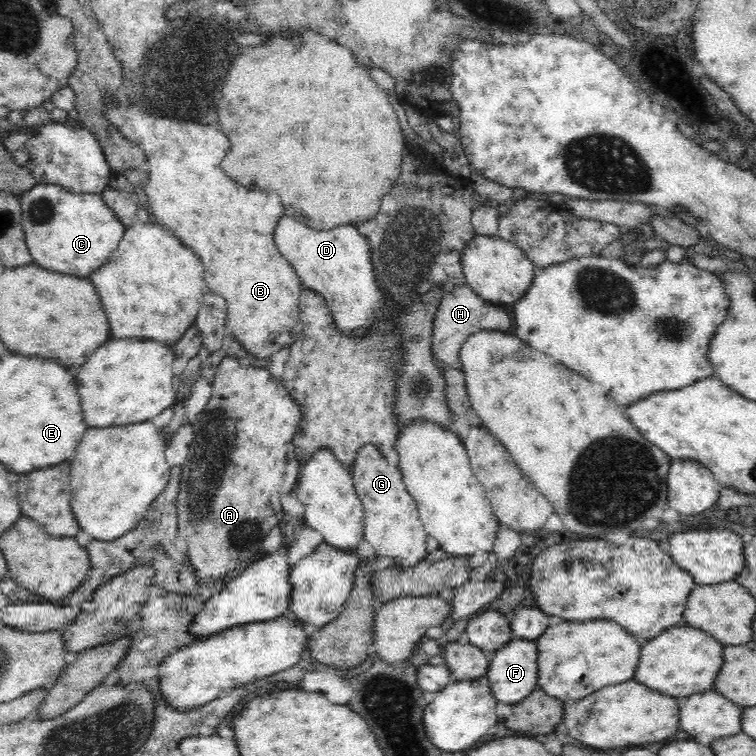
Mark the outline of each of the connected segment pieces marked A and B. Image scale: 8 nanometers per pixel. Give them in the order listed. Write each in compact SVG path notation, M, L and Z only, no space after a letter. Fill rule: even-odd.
M228 355L220 361L211 383L214 384L214 394L206 410L200 414L204 428L196 432L188 454L190 460L181 466L182 482L176 500L178 536L186 540L190 563L199 585L205 590L210 584L226 578L239 564L248 566L264 556L264 538L283 519L282 494L295 489L302 468L301 464L296 464L298 458L292 444L302 416L282 378L272 377L266 367L254 367Z
M110 102L103 111L124 138L136 142L144 150L146 158L150 158L146 162L148 162L148 174L152 176L144 188L150 200L156 202L150 202L148 208L152 208L152 214L160 224L170 228L186 246L192 246L192 250L202 258L204 280L208 288L224 296L228 302L228 318L225 326L230 328L229 334L234 335L244 345L250 356L259 359L268 358L280 348L296 342L303 332L298 298L304 286L292 265L274 246L272 234L282 214L278 194L240 186L228 174L224 174L220 162L228 152L228 138L214 126L160 118L133 104L120 106L118 102L115 104Z

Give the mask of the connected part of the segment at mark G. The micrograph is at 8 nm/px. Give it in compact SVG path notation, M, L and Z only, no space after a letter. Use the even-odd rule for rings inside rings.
M368 442L360 447L356 462L351 466L351 474L354 478L354 486L357 495L364 506L364 536L378 557L386 557L392 561L392 566L413 567L423 560L428 554L426 550L426 536L428 535L420 516L415 500L410 496L403 483L402 474L397 465L390 464L378 451L378 447Z

